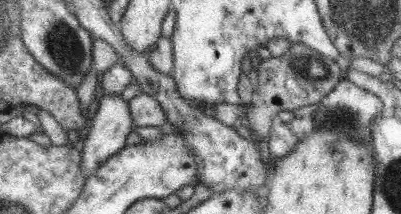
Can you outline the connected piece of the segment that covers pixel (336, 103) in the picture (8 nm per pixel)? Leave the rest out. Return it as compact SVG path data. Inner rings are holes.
M342 76L330 92L327 92L315 106L310 106L312 108L310 120L312 120L313 128L323 126L335 132L340 138L345 136L362 144L371 144L371 124L374 117L382 112L382 107L383 104L377 96L362 90Z

